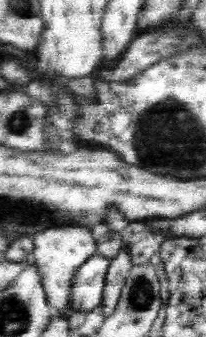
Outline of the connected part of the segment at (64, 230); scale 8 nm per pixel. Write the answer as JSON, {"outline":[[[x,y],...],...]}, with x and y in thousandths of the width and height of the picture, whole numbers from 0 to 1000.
{"outline":[[[393,665],[267,668],[165,697],[160,780],[180,789],[228,893],[262,929],[316,941],[340,902],[345,822],[354,810],[476,748],[476,715],[461,715],[432,671]]]}

